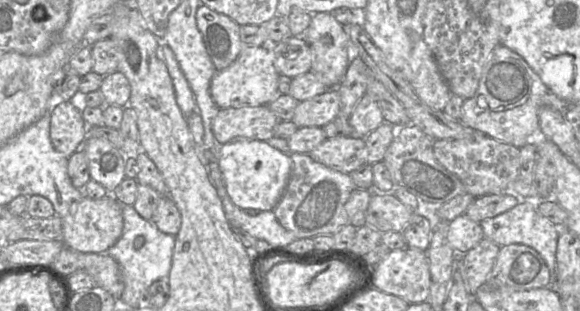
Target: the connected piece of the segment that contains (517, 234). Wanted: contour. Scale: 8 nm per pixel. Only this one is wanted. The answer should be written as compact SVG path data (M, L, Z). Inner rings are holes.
M520 200L516 206L508 211L492 218L486 218L479 223L482 227L484 238L492 240L500 247L511 244L522 244L537 251L551 271L553 284L556 248L561 227L554 225L538 213L537 201Z

